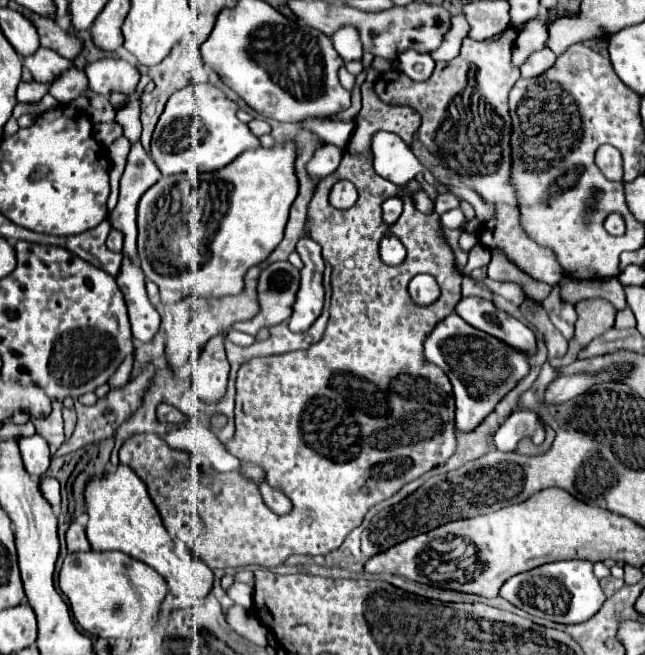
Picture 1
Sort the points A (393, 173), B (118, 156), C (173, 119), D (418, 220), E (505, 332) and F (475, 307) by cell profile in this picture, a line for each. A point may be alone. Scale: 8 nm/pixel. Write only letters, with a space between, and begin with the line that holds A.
A
B
C
D
E F

